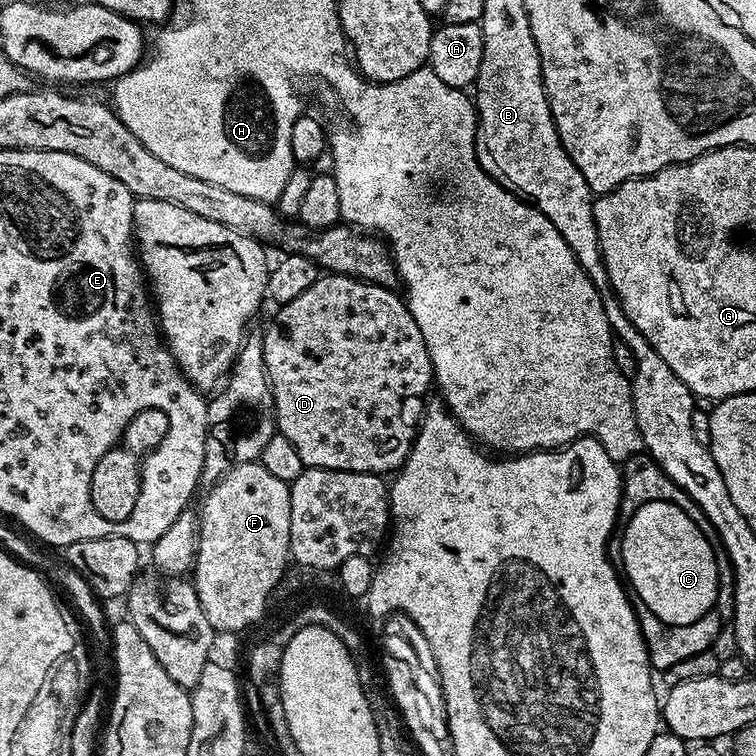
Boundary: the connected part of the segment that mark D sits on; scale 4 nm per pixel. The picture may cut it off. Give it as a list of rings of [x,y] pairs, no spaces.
[[[322,274],[306,290],[306,294],[298,294],[294,302],[286,302],[275,309],[276,317],[262,332],[264,341],[264,369],[268,375],[268,385],[274,398],[276,411],[276,431],[279,435],[290,438],[294,450],[298,450],[298,458],[302,458],[305,468],[329,468],[330,470],[346,470],[347,472],[374,472],[377,474],[395,473],[404,459],[410,454],[412,443],[420,421],[426,411],[429,399],[428,387],[434,384],[432,363],[426,342],[422,338],[422,330],[418,330],[418,322],[414,322],[414,314],[410,314],[407,303],[395,296],[392,288],[384,288],[381,284],[371,284],[368,280],[357,280],[355,276],[339,274]]]

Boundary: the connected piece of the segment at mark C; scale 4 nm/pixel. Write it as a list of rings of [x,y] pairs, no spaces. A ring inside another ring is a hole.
[[[651,500],[641,506],[630,518],[630,522],[619,533],[622,542],[622,572],[632,592],[637,592],[664,616],[664,620],[676,620],[676,624],[684,624],[684,620],[696,620],[708,604],[712,604],[712,595],[718,594],[718,566],[715,564],[716,551],[711,548],[708,536],[678,506],[670,501]]]

